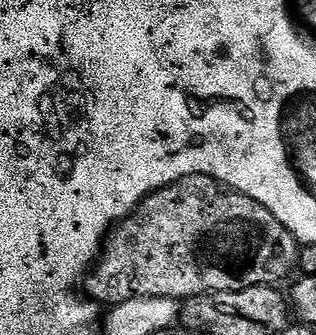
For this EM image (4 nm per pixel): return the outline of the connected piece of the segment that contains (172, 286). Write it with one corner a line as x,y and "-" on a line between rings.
186,175
168,187
162,187
160,191
152,191
150,195
146,195
132,215
125,216
120,223
115,224
108,231
97,262
85,276
85,287
87,283
85,295
96,304
114,305
137,297
169,297
186,301
194,299
196,295
210,295
212,291
244,291
254,287
279,285
279,282
291,270
293,272
296,270
300,246
299,240
293,237
293,233
289,233
289,229
285,225
281,225
281,221
277,221
277,217
273,217
273,213
269,213
269,209
265,209
265,205
261,205
261,201
253,201
253,197
249,197
245,193
232,191
231,188
224,187
223,184
208,175

